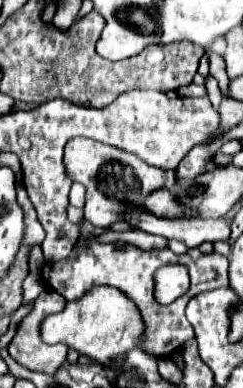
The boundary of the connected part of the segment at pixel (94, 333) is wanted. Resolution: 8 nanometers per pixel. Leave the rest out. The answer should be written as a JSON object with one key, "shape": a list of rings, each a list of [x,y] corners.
{"shape":[[[95,286],[87,290],[81,298],[67,302],[61,312],[45,316],[39,332],[45,344],[61,342],[101,364],[111,364],[113,360],[119,360],[125,352],[137,348],[141,328],[141,316],[137,316],[137,308],[133,308],[131,300],[125,300],[125,296],[117,292],[117,288]]]}

